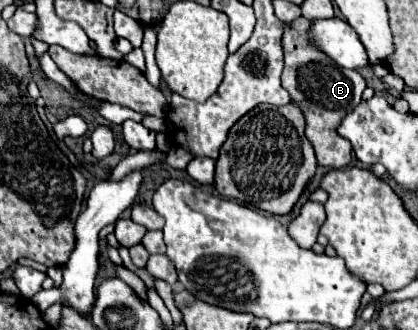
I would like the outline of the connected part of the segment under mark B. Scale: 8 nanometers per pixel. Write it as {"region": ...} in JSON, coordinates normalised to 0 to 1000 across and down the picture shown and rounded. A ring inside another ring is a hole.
{"region":[[[727,52],[684,70],[679,82],[679,221],[675,221],[675,264],[694,282],[694,300],[722,330],[732,361],[732,415],[756,458],[761,500],[789,512],[823,512],[837,500],[842,445],[833,421],[809,409],[813,367],[847,336],[847,324],[866,306],[866,276],[876,270],[876,245],[856,215],[823,209],[780,167],[766,167],[751,142],[737,142],[737,118],[727,118],[727,94],[737,94],[737,64]]]}

